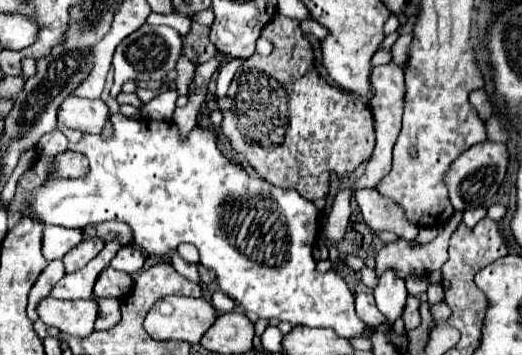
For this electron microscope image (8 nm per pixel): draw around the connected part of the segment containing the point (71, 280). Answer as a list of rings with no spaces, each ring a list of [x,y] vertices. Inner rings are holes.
[[[105,243],[105,247],[101,249],[101,253],[91,259],[81,271],[69,273],[65,275],[51,291],[51,297],[55,299],[69,299],[69,301],[77,301],[77,299],[91,299],[93,297],[93,285],[95,279],[99,277],[99,273],[109,267],[109,261],[115,257],[115,253],[119,251],[119,243]]]

